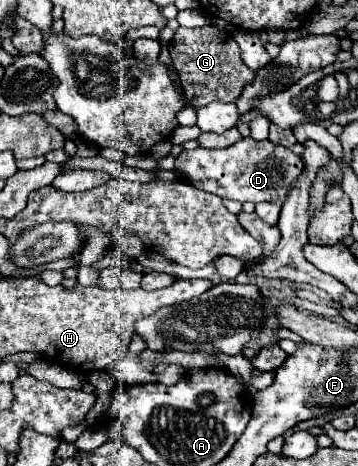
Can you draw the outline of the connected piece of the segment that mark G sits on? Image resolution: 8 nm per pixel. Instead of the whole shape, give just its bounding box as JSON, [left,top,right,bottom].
[168,26,254,108]

